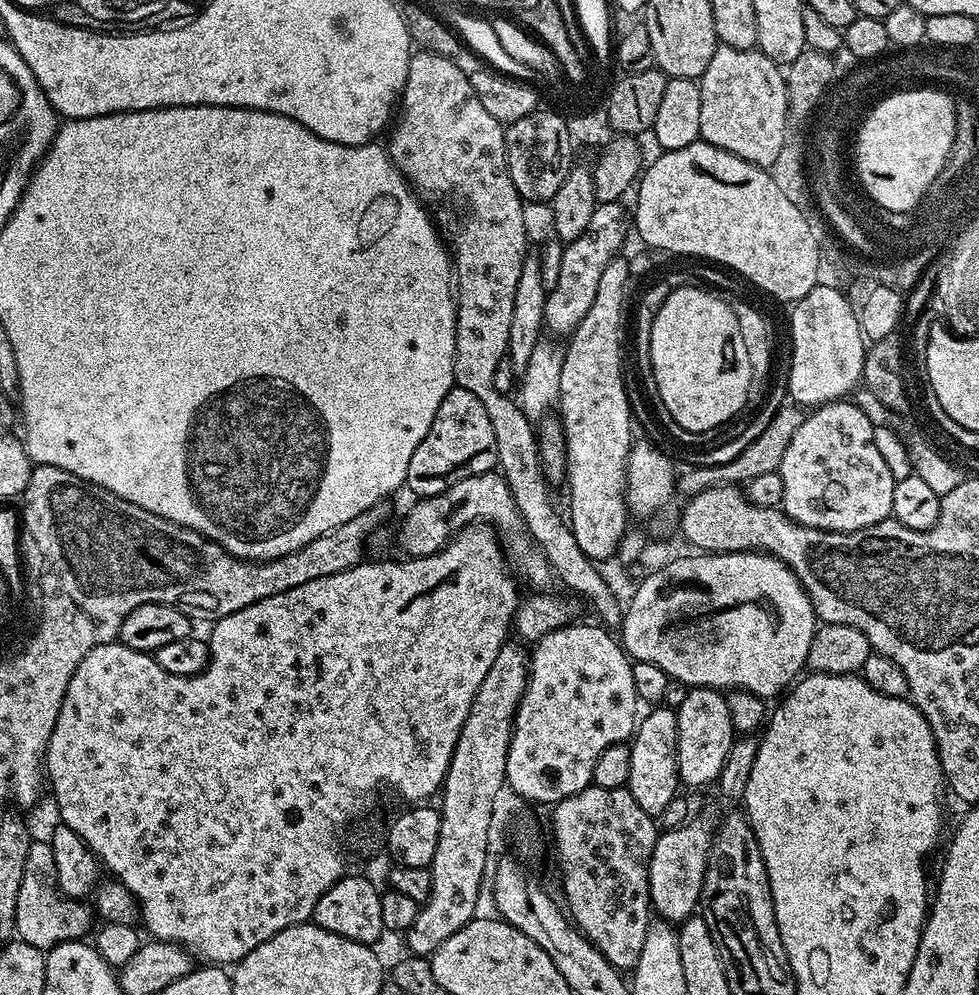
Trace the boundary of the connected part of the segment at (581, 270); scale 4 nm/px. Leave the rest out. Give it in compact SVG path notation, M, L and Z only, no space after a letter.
M623 203L597 204L594 218L590 218L590 226L584 235L576 240L569 240L563 245L564 253L555 265L558 270L554 286L548 288L544 326L549 333L567 338L573 330L586 318L586 310L594 303L594 294L598 291L598 281L606 266L614 257L621 255L624 239L630 236L630 212L624 209Z

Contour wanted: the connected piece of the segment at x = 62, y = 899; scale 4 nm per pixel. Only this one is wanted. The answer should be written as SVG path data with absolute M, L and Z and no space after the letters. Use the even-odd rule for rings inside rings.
M33 842L30 846L30 854L26 854L26 870L22 873L22 890L18 890L18 906L16 907L16 931L15 935L19 939L25 940L30 946L41 950L53 948L56 944L61 944L67 940L84 940L93 931L94 912L87 903L79 900L69 900L66 896L61 896L56 886L56 867L54 866L54 854L51 843Z

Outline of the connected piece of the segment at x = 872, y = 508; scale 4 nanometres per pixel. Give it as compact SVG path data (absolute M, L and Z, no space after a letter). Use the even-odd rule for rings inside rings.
M833 402L819 405L804 417L802 426L790 438L790 446L780 463L782 478L782 511L802 526L831 532L853 532L892 516L896 479L890 474L878 446L874 446L876 428L854 402Z

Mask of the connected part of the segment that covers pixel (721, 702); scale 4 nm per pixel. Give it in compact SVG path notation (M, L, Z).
M689 687L686 698L682 698L682 706L676 709L676 757L681 785L685 789L715 785L733 739L727 695L718 688Z

